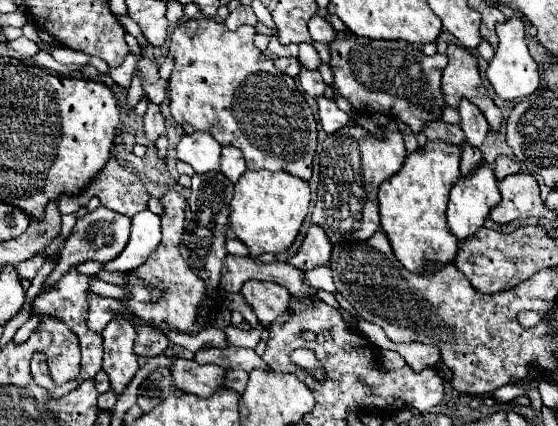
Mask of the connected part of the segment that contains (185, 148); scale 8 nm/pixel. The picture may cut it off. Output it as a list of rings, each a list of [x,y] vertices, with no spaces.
[[[207,132],[185,134],[179,142],[179,160],[191,164],[193,170],[199,174],[219,170],[219,154],[219,142]]]

